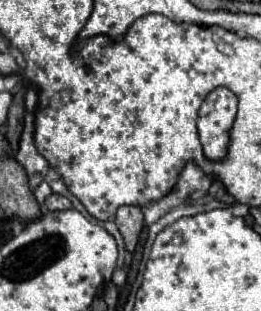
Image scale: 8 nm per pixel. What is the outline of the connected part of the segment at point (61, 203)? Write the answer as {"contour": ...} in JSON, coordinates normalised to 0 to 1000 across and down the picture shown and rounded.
{"contour":[[[199,621],[199,627],[176,640],[176,666],[184,666],[192,678],[238,678],[238,672],[276,672],[276,653],[268,653],[253,633]]]}

